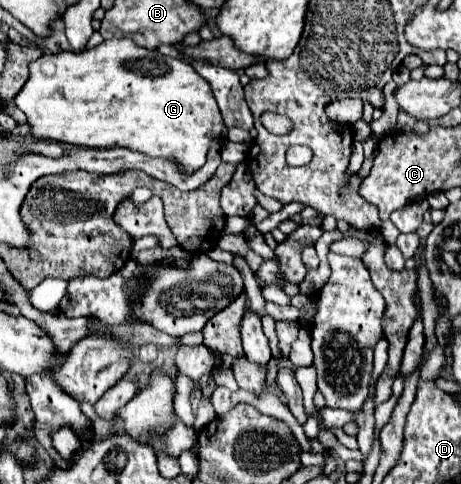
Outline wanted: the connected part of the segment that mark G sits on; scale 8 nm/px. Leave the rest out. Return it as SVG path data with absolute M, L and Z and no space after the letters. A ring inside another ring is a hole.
M112 38L112 40L102 42L96 48L82 50L82 52L44 54L38 60L34 60L32 64L28 64L28 68L30 68L30 78L28 78L26 86L18 92L16 106L28 116L28 124L30 124L36 138L48 138L48 140L56 140L56 142L64 142L64 144L72 144L72 146L82 146L82 148L116 148L116 146L130 148L130 150L148 154L152 158L168 158L168 160L176 162L180 172L184 172L184 174L192 174L192 172L200 170L206 164L208 148L212 146L214 140L218 140L220 146L224 146L226 140L228 140L228 128L222 120L222 114L220 114L220 108L214 100L210 84L188 62L182 62L182 60L164 56L160 52L152 52L148 48L142 48L138 44L132 44L132 40L128 40L128 38Z

